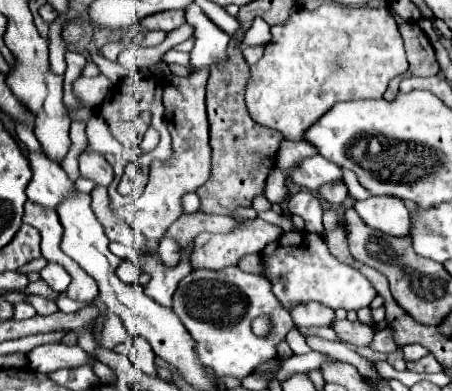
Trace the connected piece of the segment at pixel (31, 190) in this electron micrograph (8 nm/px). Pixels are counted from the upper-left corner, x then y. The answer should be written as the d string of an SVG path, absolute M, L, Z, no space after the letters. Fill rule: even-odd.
M28 151L28 161L32 169L32 179L26 187L26 197L34 203L42 203L44 207L54 207L66 197L68 191L74 189L72 181L56 163L48 161L40 153Z

